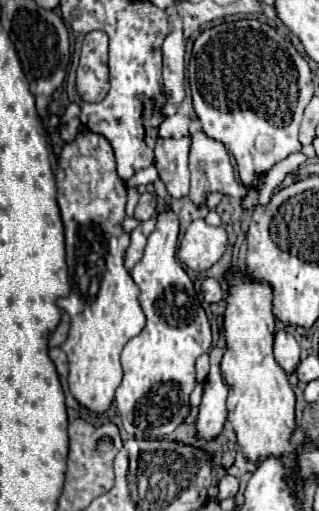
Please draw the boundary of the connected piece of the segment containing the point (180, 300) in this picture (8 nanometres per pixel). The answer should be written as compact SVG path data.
M168 209L158 215L144 255L130 273L140 287L146 327L124 345L120 357L124 379L116 389L114 401L124 429L136 439L162 439L188 417L188 395L196 385L194 363L212 345L206 313L194 293L190 277L176 259L176 241L178 217Z

